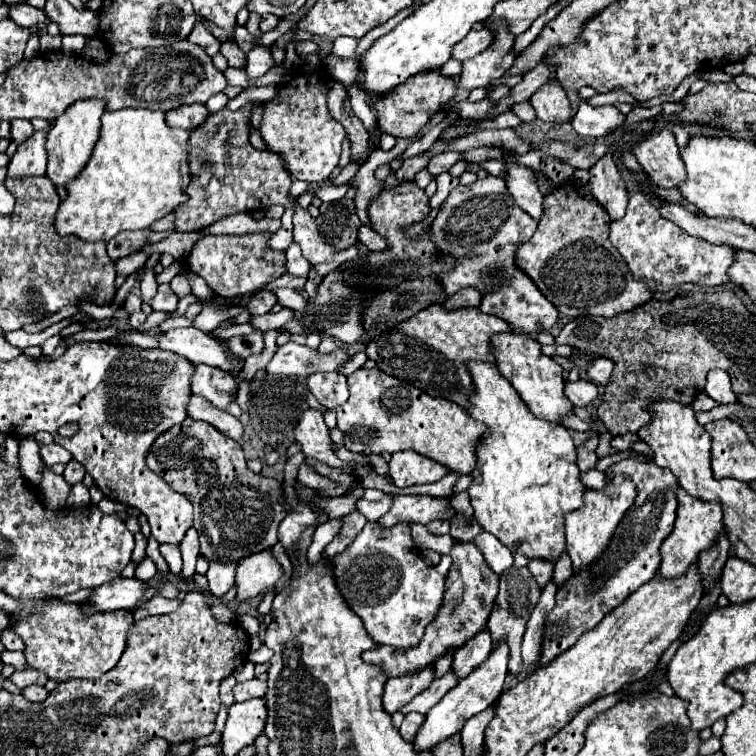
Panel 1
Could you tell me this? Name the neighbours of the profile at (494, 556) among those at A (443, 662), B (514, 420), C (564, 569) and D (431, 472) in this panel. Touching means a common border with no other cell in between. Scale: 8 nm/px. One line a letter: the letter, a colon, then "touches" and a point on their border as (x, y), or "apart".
A: apart
B: touches (498, 539)
C: apart
D: apart

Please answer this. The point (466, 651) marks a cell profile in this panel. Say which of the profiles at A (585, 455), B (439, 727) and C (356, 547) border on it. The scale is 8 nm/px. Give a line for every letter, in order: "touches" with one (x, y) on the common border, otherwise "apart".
A: apart
B: touches (478, 665)
C: apart

